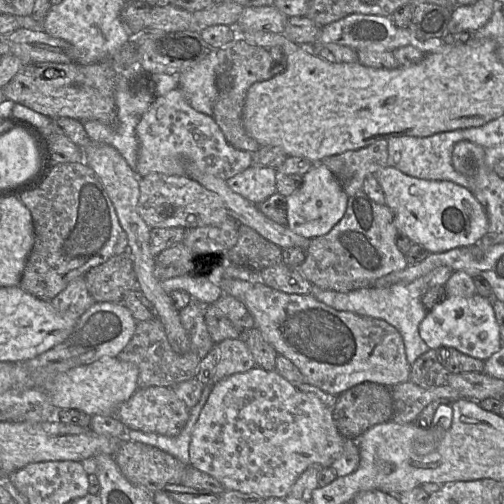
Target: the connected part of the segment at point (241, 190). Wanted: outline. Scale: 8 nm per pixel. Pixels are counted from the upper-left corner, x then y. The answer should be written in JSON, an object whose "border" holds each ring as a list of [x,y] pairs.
{"border":[[[250,166],[226,182],[232,191],[259,205],[277,192],[278,178],[277,169]]]}

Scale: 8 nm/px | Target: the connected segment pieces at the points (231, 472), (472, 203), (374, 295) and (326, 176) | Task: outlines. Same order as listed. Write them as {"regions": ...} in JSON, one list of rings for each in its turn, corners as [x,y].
{"regions":[[[[255,366],[246,372],[232,374],[212,385],[212,391],[199,414],[199,418],[192,431],[189,446],[190,465],[217,479],[227,490],[257,494],[263,499],[285,498],[298,477],[312,464],[329,467],[341,455],[345,437],[338,431],[332,409],[327,407],[315,394],[299,390],[295,385],[282,377],[275,370],[264,370]]],[[[390,166],[373,175],[384,192],[386,205],[393,212],[399,235],[406,236],[430,253],[471,246],[488,232],[488,218],[483,206],[461,185],[415,178]]],[[[423,276],[410,283],[397,283],[390,287],[365,286],[350,292],[337,292],[331,307],[339,311],[350,311],[359,315],[385,320],[401,334],[409,364],[412,364],[430,348],[419,334],[419,325],[428,310],[423,306]]],[[[322,163],[314,166],[303,175],[302,186],[287,197],[287,227],[304,238],[323,236],[343,218],[348,196],[334,174]]]]}

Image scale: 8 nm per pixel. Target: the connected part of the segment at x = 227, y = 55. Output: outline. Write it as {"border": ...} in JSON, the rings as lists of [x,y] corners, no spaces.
{"border":[[[240,35],[230,45],[217,49],[218,66],[216,69],[216,84],[218,88],[218,97],[214,104],[212,118],[220,127],[227,142],[238,150],[256,152],[261,145],[250,137],[243,125],[243,108],[245,104],[248,89],[257,82],[262,82],[274,77],[272,68],[275,62],[268,49],[251,45]]]}

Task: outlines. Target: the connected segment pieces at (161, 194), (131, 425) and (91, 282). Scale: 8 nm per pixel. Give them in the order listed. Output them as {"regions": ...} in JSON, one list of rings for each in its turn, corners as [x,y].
{"regions":[[[[151,173],[139,177],[140,196],[137,211],[150,229],[194,229],[224,222],[230,213],[222,198],[187,176]]],[[[150,386],[137,389],[126,402],[117,408],[115,415],[129,430],[172,437],[178,435],[185,427],[189,411],[190,409],[171,388]]],[[[128,252],[112,256],[91,268],[84,279],[95,302],[122,303],[125,295],[137,288],[133,263]]]]}

